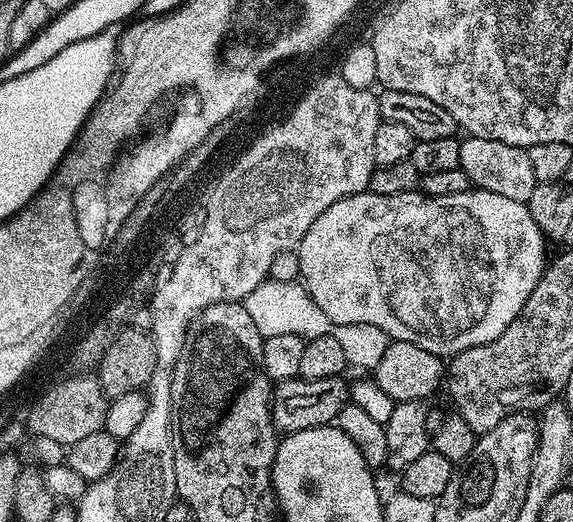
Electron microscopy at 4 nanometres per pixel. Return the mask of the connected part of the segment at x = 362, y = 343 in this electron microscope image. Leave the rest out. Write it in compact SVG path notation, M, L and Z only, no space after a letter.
M267 279L259 284L248 297L242 301L248 311L253 328L261 337L281 336L290 334L301 338L331 335L338 338L338 346L342 346L342 354L349 365L356 368L368 368L374 370L378 362L382 362L382 354L386 354L386 346L390 337L378 326L369 324L333 324L326 313L321 310L311 296L304 291L299 283L284 283Z

